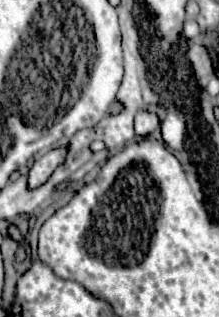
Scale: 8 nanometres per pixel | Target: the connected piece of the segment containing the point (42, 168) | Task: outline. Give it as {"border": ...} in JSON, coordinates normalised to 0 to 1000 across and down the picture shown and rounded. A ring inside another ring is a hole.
{"border":[[[306,457],[251,464],[251,470],[215,476],[205,489],[187,489],[187,495],[151,514],[151,527],[142,527],[142,539],[132,539],[132,584],[142,584],[142,590],[196,584],[196,577],[224,565],[224,552],[297,508],[297,495],[306,495]]]}

